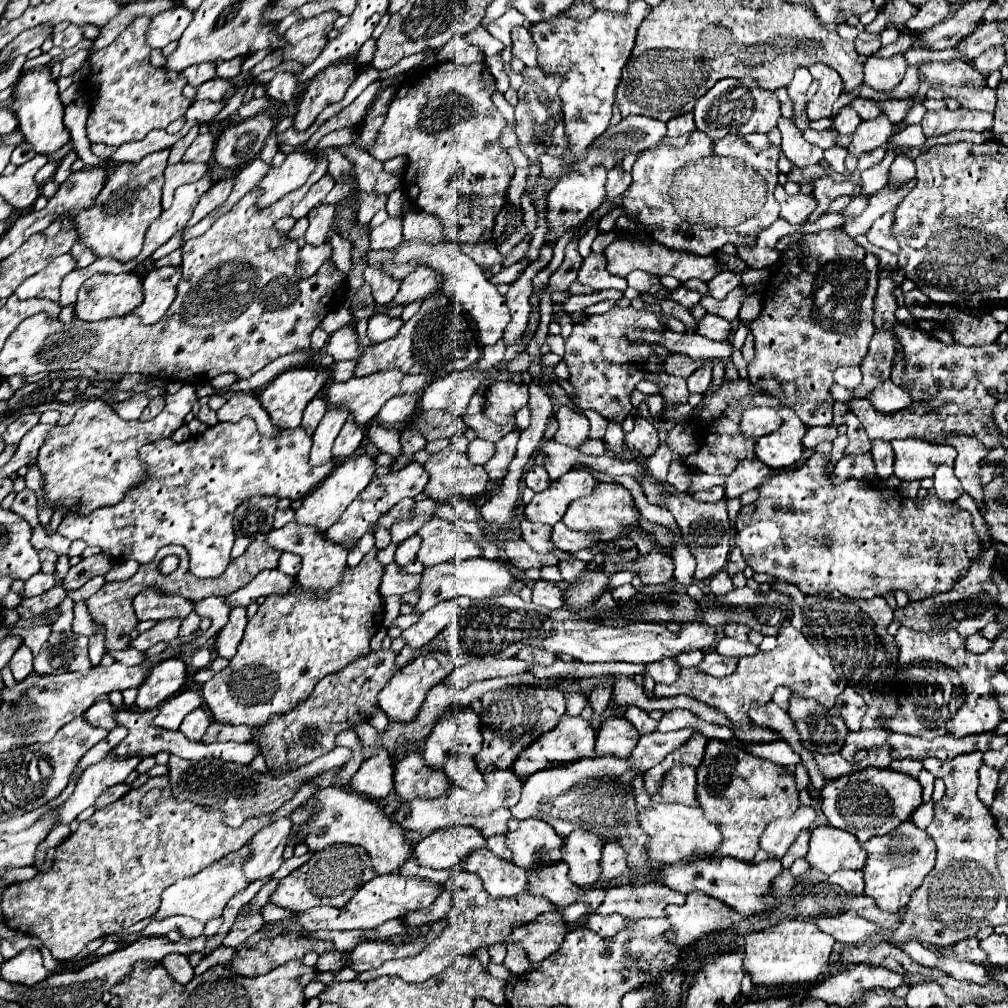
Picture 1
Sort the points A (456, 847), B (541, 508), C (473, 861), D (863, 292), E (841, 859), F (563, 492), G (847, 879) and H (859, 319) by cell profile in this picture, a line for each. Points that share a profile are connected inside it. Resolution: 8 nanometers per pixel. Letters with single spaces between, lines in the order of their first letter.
A
B F
C
D H
E
G

